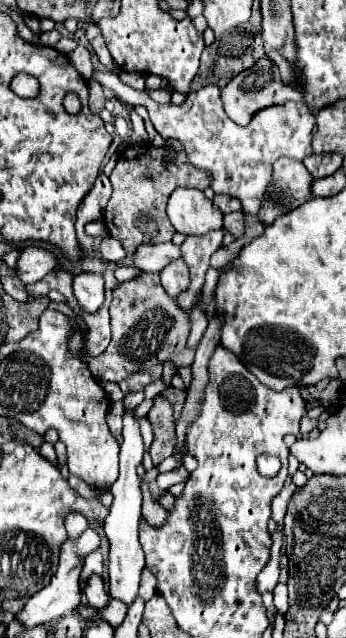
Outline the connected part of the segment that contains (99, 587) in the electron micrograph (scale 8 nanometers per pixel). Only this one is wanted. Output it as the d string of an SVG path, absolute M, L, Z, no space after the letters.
M92 575L88 581L86 581L86 597L88 597L88 601L90 601L90 605L94 607L94 609L104 609L104 607L108 607L108 603L110 603L110 597L108 597L108 593L106 593L106 589L104 589L104 583L102 583L102 579L98 577L98 575Z

